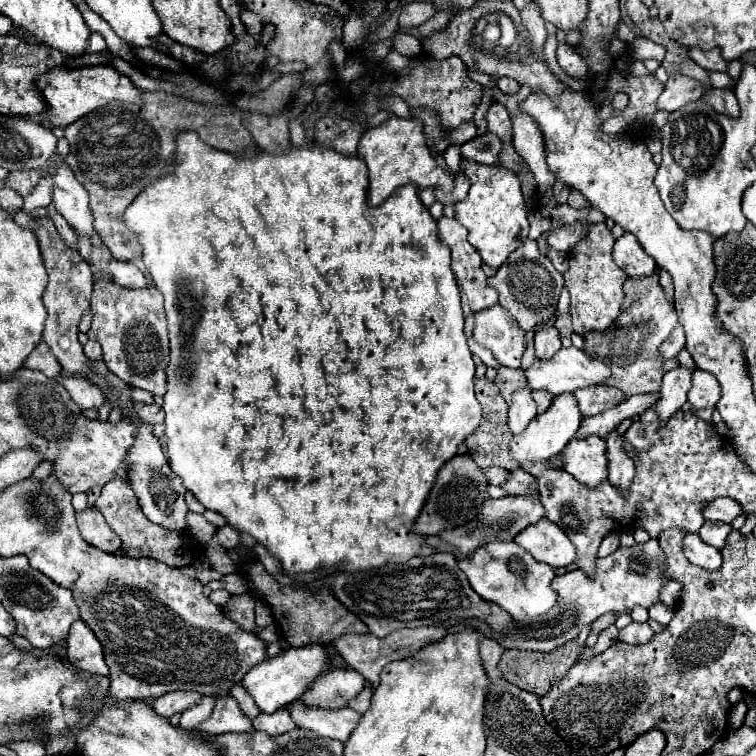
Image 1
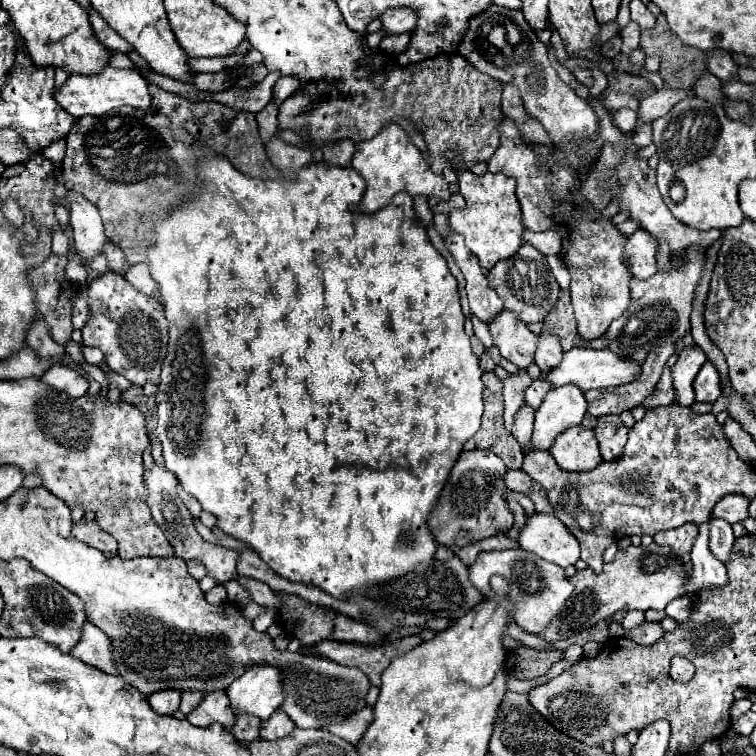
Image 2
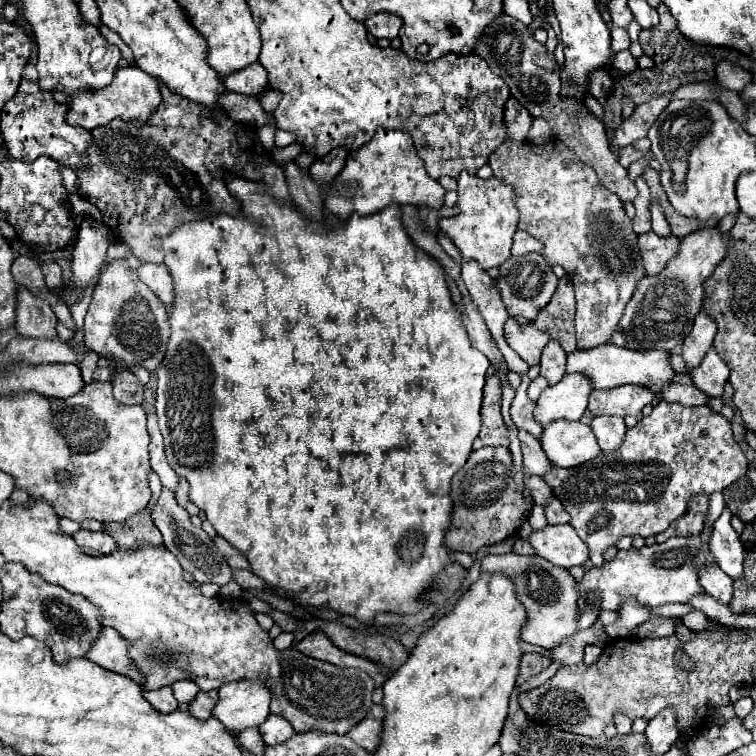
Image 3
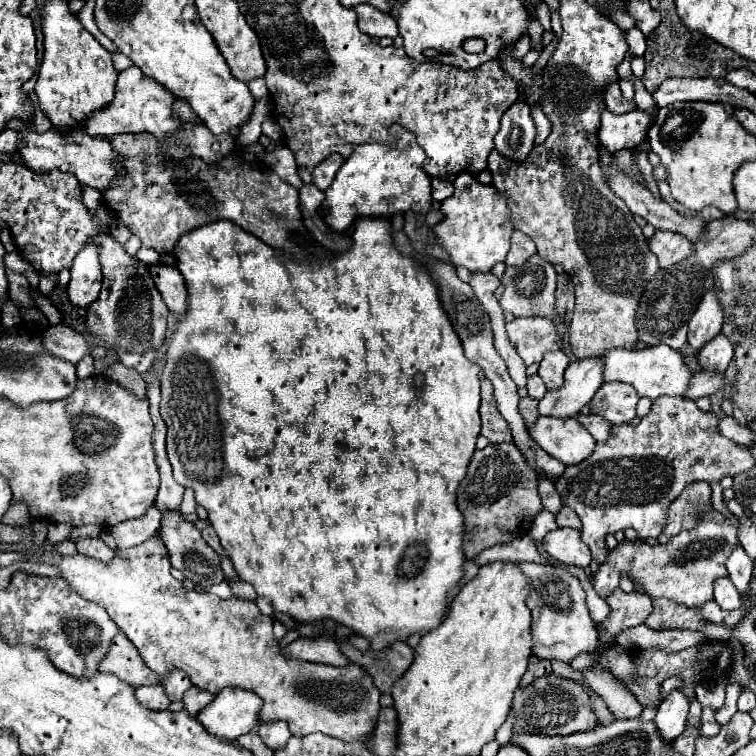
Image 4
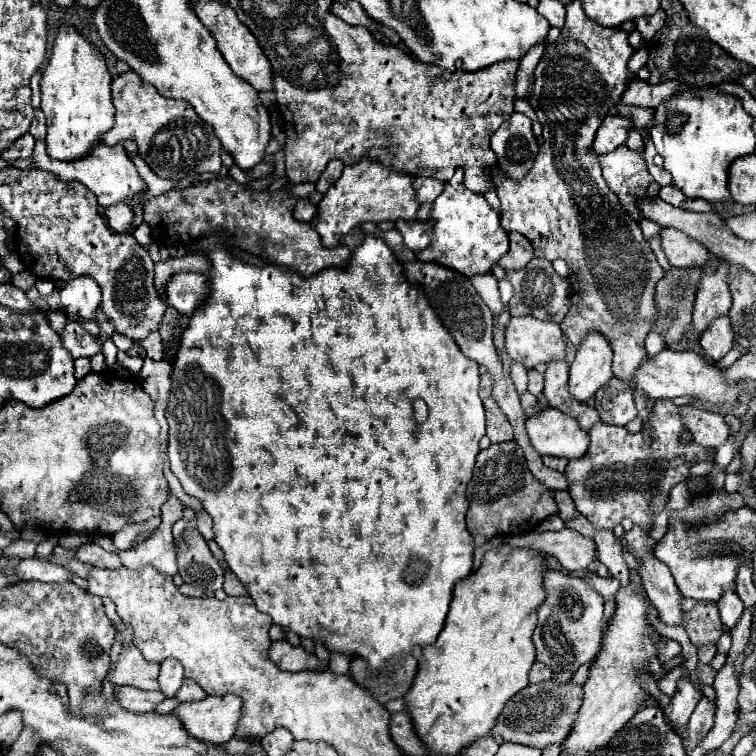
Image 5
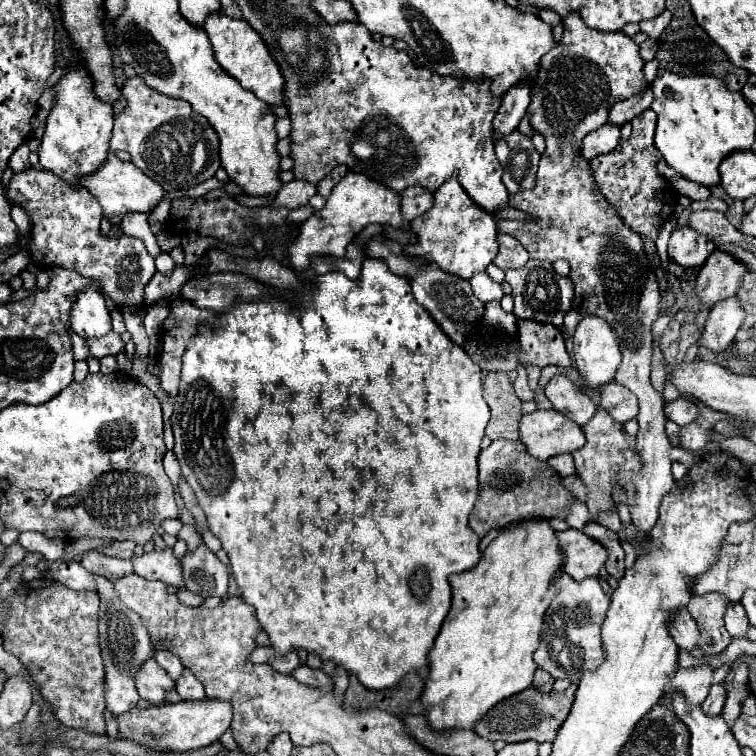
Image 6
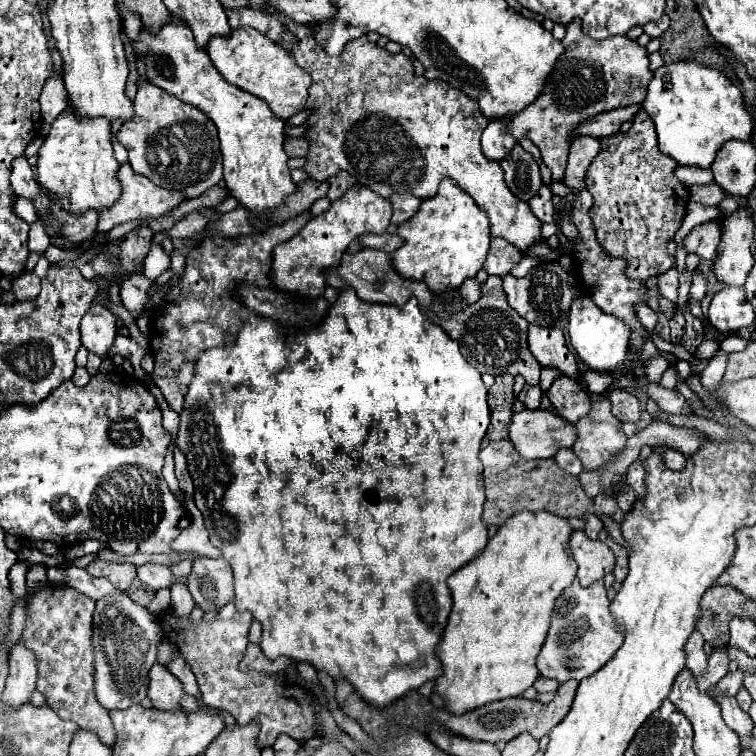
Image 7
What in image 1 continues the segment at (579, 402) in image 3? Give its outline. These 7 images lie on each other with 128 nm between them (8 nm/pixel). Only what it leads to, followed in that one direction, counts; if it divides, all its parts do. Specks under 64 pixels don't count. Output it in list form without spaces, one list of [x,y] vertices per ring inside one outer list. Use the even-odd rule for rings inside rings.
[[[568,392],[556,396],[544,414],[536,416],[522,434],[516,434],[512,438],[512,442],[510,442],[512,460],[516,460],[518,464],[524,464],[524,462],[534,464],[534,462],[544,462],[544,460],[558,456],[566,448],[566,444],[574,438],[574,434],[580,426],[580,420],[582,420],[582,414],[578,412],[576,398]]]

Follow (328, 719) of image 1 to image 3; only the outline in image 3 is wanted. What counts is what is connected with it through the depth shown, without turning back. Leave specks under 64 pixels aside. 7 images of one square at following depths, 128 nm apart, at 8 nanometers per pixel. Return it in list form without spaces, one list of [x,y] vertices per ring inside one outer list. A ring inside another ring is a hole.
[[[374,704],[370,708],[370,712],[366,714],[366,718],[352,726],[348,730],[348,738],[352,738],[358,746],[366,748],[368,752],[374,752],[378,742],[380,742],[380,732],[382,732],[382,718],[384,718],[384,708],[380,704]]]

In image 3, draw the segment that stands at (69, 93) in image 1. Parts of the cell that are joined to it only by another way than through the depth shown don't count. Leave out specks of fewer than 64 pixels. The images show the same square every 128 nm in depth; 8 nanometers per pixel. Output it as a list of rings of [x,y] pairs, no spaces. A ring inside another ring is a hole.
[[[126,66],[118,68],[114,72],[114,80],[110,86],[100,88],[100,90],[80,90],[70,96],[70,106],[68,106],[68,124],[72,126],[82,126],[86,130],[106,126],[112,118],[120,116],[124,120],[140,120],[146,122],[148,116],[156,110],[160,104],[162,96],[158,90],[158,82],[142,72],[136,66]]]

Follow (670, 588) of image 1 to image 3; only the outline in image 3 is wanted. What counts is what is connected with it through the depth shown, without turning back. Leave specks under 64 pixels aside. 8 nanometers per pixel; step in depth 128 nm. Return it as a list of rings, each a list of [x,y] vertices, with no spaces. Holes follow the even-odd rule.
[[[716,492],[716,496],[710,496],[710,506],[708,506],[708,514],[706,514],[706,526],[712,526],[718,516],[724,510],[724,498],[720,492]],[[706,564],[704,568],[700,568],[700,584],[720,604],[726,604],[726,606],[730,604],[730,600],[732,600],[732,578],[726,572],[722,572],[720,566]]]

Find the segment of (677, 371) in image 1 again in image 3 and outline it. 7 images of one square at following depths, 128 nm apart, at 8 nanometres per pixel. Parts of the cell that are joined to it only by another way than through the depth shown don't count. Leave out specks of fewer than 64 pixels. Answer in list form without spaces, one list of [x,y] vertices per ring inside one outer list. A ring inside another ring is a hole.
[[[702,310],[694,320],[692,332],[684,338],[684,344],[682,344],[682,358],[688,370],[694,370],[702,362],[704,354],[712,348],[714,334],[716,334],[716,324]]]

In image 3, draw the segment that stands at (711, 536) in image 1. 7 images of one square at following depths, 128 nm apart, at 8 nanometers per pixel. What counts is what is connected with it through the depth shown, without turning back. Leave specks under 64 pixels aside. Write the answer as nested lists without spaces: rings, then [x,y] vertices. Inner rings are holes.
[[[723,510],[722,516],[714,522],[712,538],[710,538],[710,552],[716,558],[718,566],[730,576],[740,578],[742,576],[742,562],[744,562],[744,544],[740,536],[730,526],[730,510]]]

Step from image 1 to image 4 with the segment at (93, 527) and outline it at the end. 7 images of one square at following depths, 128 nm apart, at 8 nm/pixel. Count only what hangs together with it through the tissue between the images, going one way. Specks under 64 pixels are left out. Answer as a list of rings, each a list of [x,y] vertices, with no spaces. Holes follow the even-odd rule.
[[[80,538],[80,540],[76,540],[76,548],[80,554],[92,556],[102,562],[108,562],[114,556],[114,550],[108,548],[102,538]]]

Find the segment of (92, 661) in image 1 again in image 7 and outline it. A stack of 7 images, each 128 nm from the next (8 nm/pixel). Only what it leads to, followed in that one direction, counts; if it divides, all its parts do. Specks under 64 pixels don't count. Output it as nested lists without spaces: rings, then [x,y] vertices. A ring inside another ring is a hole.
[[[154,664],[150,670],[150,684],[148,684],[148,698],[152,700],[156,710],[176,710],[180,708],[180,698],[184,696],[180,680],[172,676],[168,668],[162,664]]]

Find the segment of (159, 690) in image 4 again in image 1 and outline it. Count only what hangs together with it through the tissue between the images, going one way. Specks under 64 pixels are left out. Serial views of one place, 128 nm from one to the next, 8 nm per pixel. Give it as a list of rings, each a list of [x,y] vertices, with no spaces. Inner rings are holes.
[[[168,692],[160,698],[156,698],[154,712],[160,714],[162,718],[170,718],[174,712],[184,712],[184,710],[200,704],[202,698],[204,698],[204,694],[200,694],[200,692]]]

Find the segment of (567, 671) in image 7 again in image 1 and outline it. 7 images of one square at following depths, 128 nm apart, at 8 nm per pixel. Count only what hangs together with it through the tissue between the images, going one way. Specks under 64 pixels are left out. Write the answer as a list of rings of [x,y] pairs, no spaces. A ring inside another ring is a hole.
[[[514,542],[484,544],[468,558],[458,560],[458,568],[466,574],[476,594],[480,594],[488,602],[498,604],[516,620],[540,616],[556,604],[556,592],[550,588],[550,582],[556,576],[554,568],[536,562],[528,552],[524,552],[524,548],[516,546]]]

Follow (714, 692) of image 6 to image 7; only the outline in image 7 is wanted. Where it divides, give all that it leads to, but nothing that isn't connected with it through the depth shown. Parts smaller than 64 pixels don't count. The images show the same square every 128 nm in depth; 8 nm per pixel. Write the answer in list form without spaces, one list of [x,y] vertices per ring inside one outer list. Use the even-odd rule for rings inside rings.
[[[736,670],[736,672],[728,672],[718,684],[716,684],[716,688],[718,688],[718,692],[722,692],[724,696],[734,696],[738,690],[740,690],[740,686],[742,686],[742,672],[740,670]]]

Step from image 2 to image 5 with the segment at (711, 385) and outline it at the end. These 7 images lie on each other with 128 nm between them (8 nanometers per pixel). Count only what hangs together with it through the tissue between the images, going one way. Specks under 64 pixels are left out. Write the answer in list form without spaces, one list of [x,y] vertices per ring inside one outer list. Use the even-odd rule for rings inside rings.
[[[720,316],[708,326],[704,338],[700,338],[700,346],[704,348],[704,356],[712,362],[722,360],[732,350],[732,328],[728,316]]]

